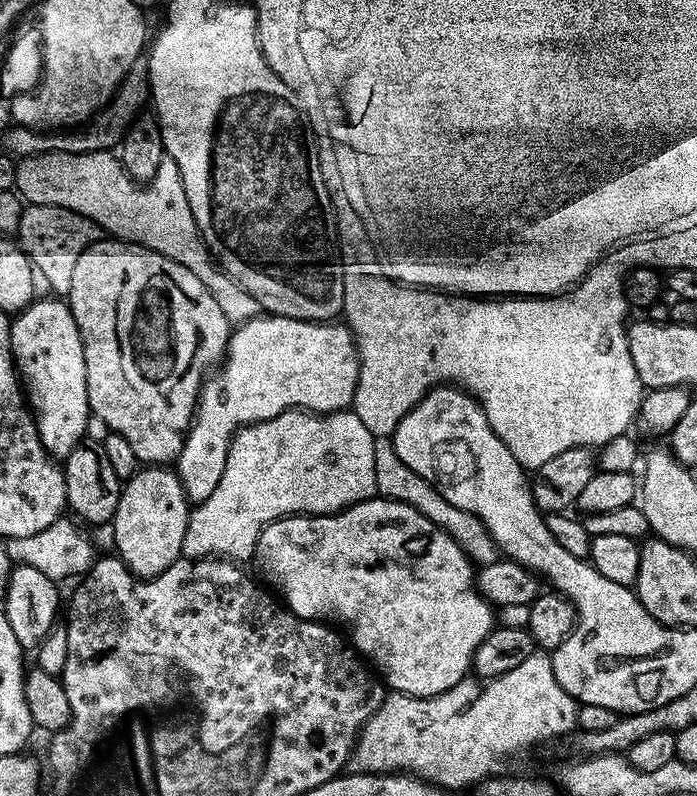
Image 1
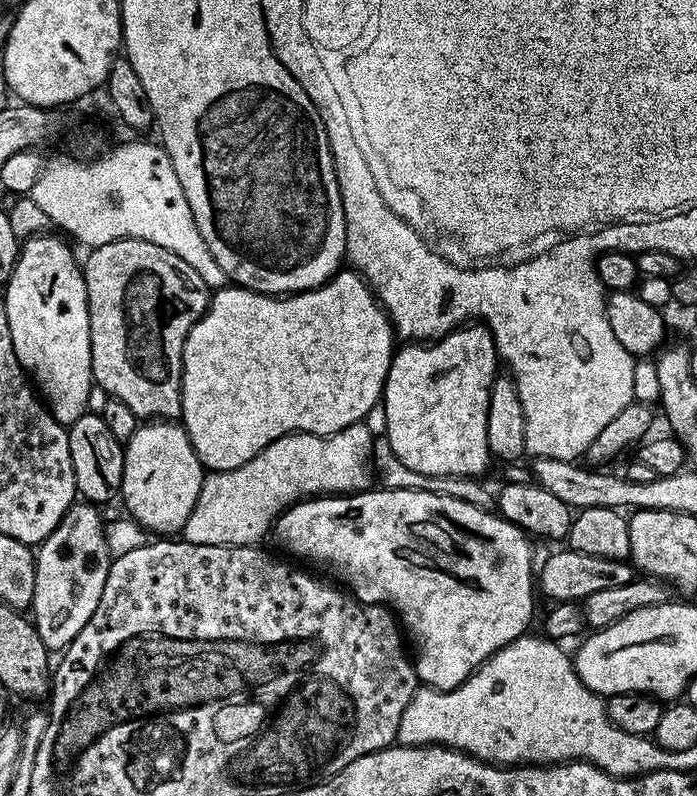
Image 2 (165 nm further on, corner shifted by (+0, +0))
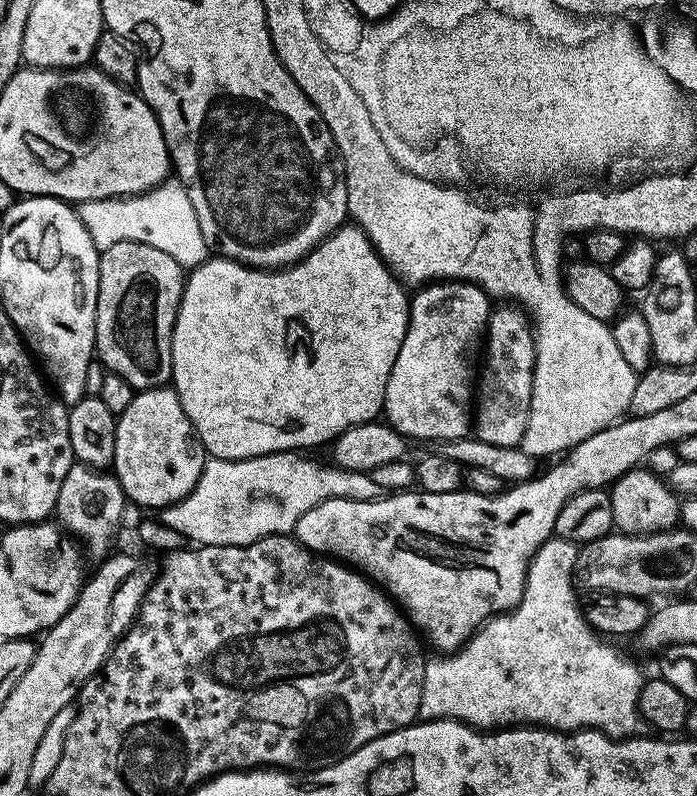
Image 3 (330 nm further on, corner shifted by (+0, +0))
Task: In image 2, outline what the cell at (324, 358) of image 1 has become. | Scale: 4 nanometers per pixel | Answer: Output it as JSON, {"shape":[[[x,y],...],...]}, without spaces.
{"shape":[[[341,270],[322,286],[311,288],[309,292],[297,292],[283,296],[265,296],[262,292],[252,292],[249,288],[225,286],[211,293],[208,311],[190,330],[184,343],[184,373],[180,375],[180,416],[182,427],[187,432],[200,463],[208,472],[229,472],[257,456],[262,449],[270,446],[278,438],[292,432],[310,435],[330,436],[346,430],[348,426],[363,421],[369,410],[381,403],[384,383],[388,381],[388,371],[394,355],[394,331],[383,304],[367,281],[355,270]]]}

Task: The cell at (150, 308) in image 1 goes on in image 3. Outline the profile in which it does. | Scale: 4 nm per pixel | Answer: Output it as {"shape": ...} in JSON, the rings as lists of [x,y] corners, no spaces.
{"shape":[[[118,242],[100,253],[95,355],[105,369],[130,382],[137,390],[163,388],[172,379],[172,327],[182,302],[185,269],[170,254],[142,242]]]}

